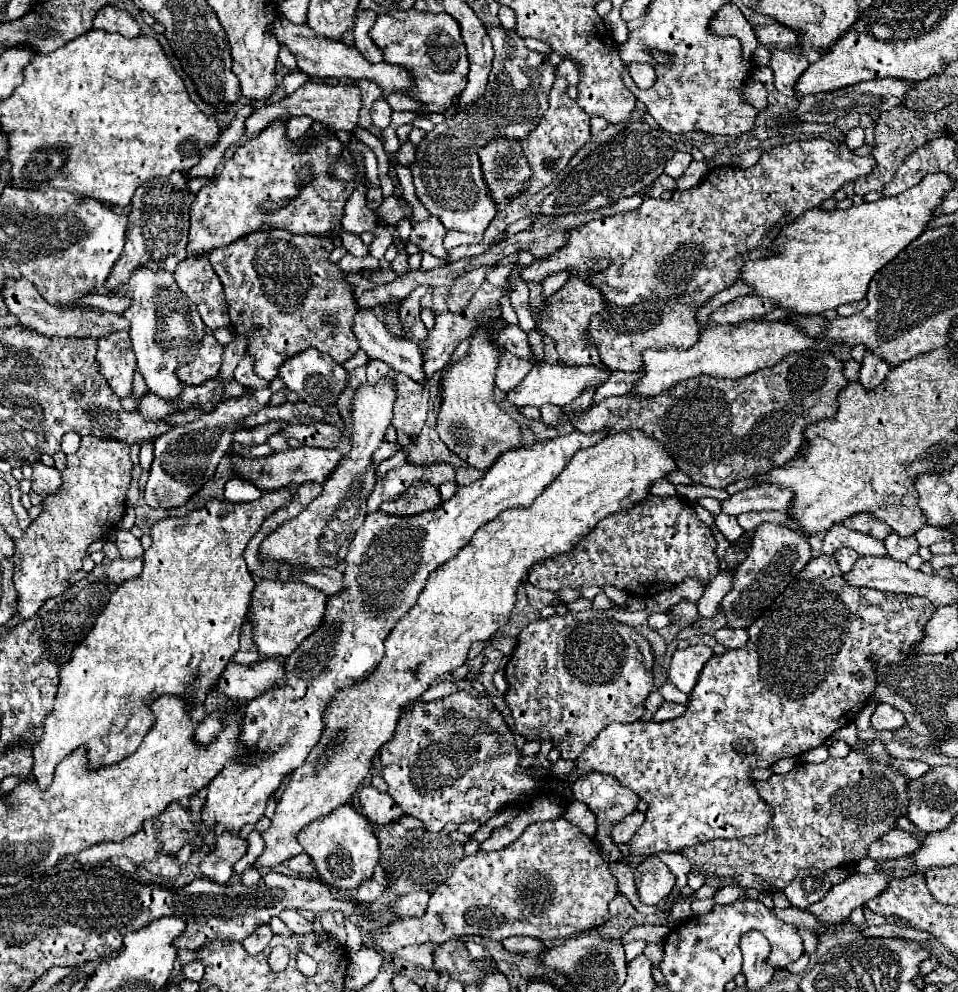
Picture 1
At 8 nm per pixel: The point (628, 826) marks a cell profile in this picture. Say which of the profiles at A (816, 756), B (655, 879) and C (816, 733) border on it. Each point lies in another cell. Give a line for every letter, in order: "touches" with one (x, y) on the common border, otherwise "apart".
A: apart
B: apart
C: touches (638, 827)

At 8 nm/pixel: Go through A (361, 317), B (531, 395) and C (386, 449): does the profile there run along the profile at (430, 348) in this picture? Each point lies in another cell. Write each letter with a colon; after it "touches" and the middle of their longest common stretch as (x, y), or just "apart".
A: touches (421, 363)
B: apart
C: apart

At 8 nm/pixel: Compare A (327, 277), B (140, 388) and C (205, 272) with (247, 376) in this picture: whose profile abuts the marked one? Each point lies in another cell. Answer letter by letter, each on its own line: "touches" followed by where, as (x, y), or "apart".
A: touches (255, 371)
B: apart
C: apart

